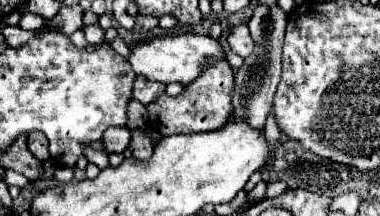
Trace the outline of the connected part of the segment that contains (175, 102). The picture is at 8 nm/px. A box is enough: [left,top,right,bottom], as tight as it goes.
[148,61,234,137]

